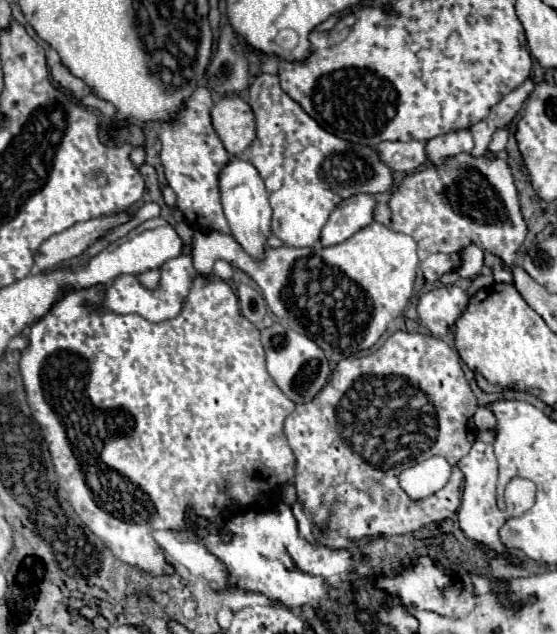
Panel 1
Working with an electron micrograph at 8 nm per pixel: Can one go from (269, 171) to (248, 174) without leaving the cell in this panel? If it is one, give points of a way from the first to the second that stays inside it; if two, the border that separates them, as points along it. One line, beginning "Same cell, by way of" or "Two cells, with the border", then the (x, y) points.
Two cells, with the border (244, 156), (250, 163), (254, 164), (254, 167), (260, 172), (260, 177), (264, 180), (273, 211), (270, 225), (271, 234)

